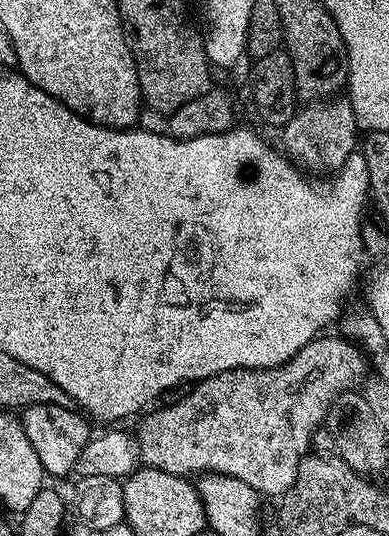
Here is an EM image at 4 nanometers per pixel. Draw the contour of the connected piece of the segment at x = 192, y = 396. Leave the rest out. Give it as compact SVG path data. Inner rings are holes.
M331 335L316 336L281 368L238 368L232 372L218 372L216 376L198 381L181 402L156 407L152 416L144 415L143 425L137 431L142 463L148 468L186 478L196 474L235 476L260 497L286 496L295 485L299 464L308 455L311 432L317 431L319 424L321 428L337 397L352 391L369 372L368 357L358 344L352 344L342 335Z

